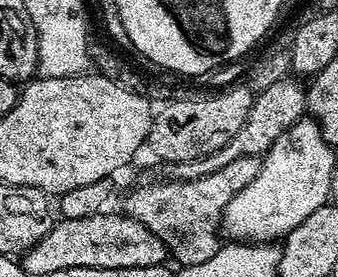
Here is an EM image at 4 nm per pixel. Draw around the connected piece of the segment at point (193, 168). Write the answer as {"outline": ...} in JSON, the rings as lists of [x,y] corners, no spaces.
{"outline":[[[288,76],[277,80],[277,84],[269,84],[269,88],[258,91],[249,108],[247,122],[241,128],[241,132],[237,132],[237,136],[233,136],[233,140],[229,140],[229,144],[225,144],[225,148],[217,148],[217,152],[197,160],[172,162],[166,167],[166,177],[177,182],[193,180],[201,176],[209,176],[241,156],[259,158],[266,154],[267,149],[279,139],[281,132],[288,130],[293,123],[307,114],[307,92],[304,83],[294,82],[294,80],[299,81]]]}

